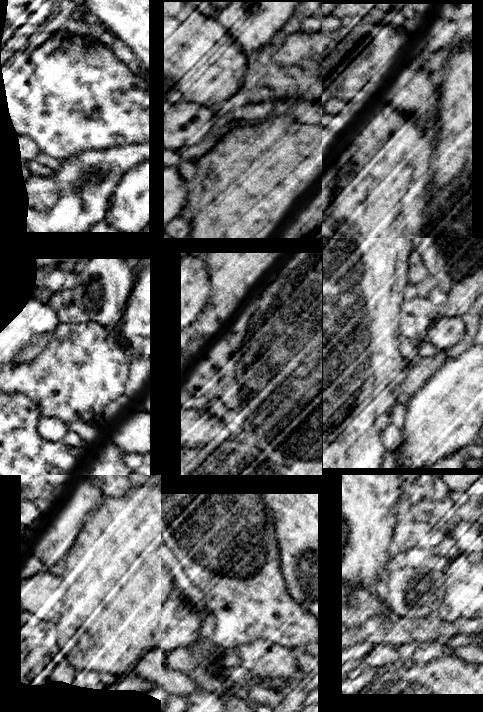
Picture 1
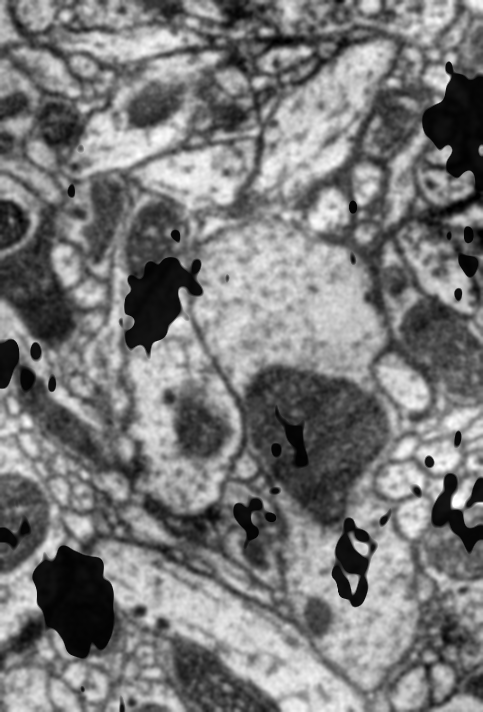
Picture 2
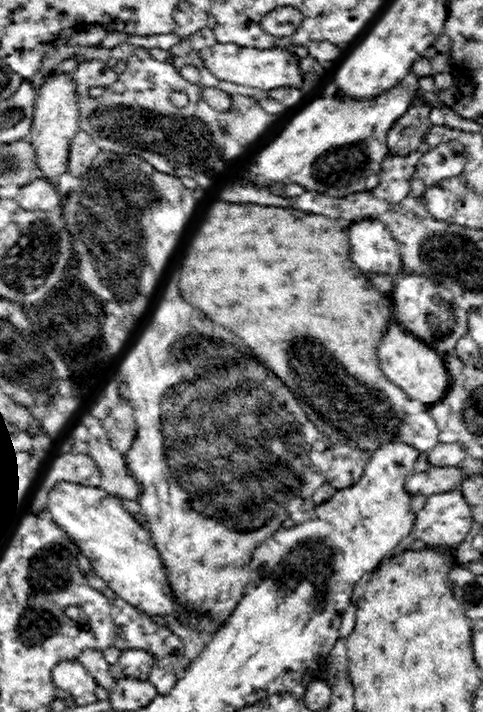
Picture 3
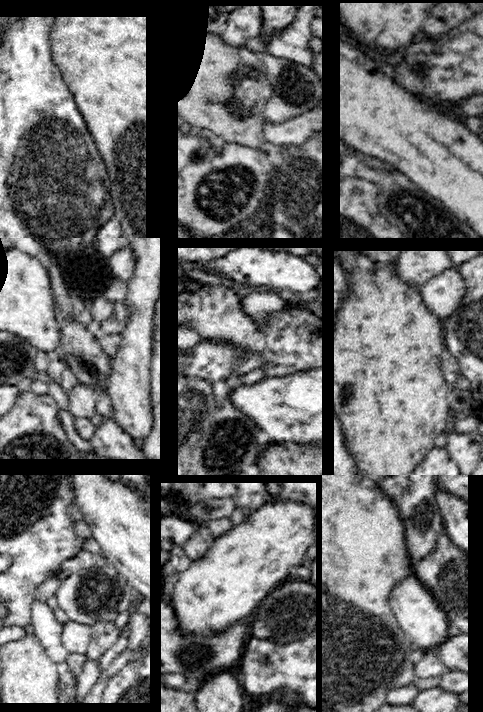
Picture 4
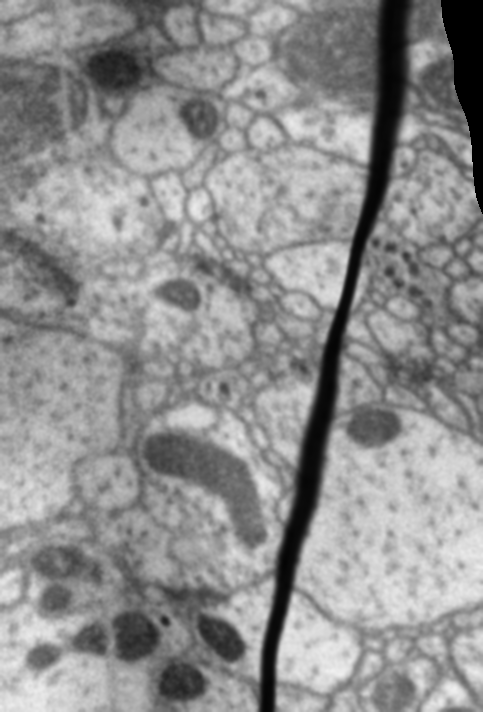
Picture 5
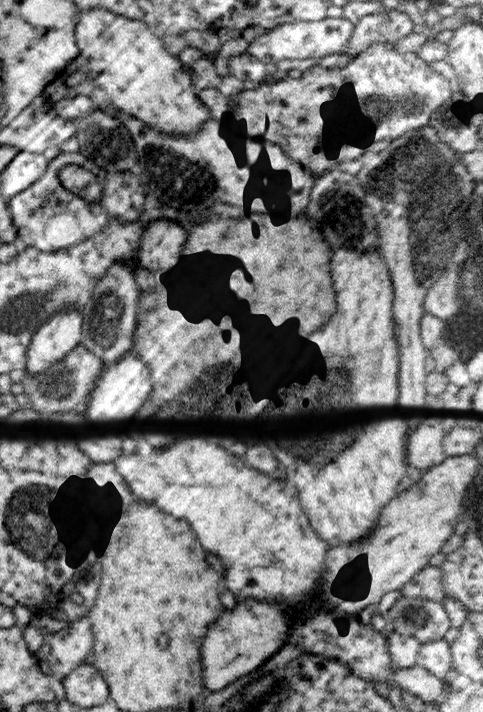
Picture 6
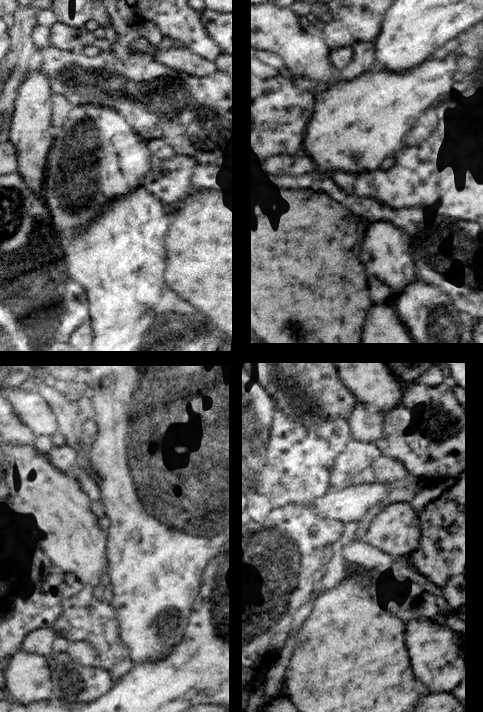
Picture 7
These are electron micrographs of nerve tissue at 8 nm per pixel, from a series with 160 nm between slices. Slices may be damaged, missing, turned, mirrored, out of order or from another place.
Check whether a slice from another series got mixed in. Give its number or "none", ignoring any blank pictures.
5

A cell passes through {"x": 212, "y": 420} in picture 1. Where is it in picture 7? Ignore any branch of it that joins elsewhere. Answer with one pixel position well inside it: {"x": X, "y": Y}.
{"x": 346, "y": 506}

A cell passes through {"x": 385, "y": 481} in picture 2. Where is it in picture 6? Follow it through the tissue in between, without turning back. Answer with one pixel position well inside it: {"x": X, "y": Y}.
{"x": 267, "y": 550}

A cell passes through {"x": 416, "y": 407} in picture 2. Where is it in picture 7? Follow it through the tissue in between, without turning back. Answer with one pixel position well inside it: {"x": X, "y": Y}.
{"x": 362, "y": 368}

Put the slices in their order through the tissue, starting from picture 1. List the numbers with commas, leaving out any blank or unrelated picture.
1, 7, 3, 6, 4, 2

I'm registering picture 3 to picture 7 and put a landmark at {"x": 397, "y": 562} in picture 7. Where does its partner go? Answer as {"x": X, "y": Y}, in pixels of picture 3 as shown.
{"x": 453, "y": 554}

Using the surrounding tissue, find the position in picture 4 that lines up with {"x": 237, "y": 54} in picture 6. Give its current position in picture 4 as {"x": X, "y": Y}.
{"x": 171, "y": 523}

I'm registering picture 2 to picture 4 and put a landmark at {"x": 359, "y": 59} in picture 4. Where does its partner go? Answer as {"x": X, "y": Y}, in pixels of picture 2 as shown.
{"x": 163, "y": 554}

